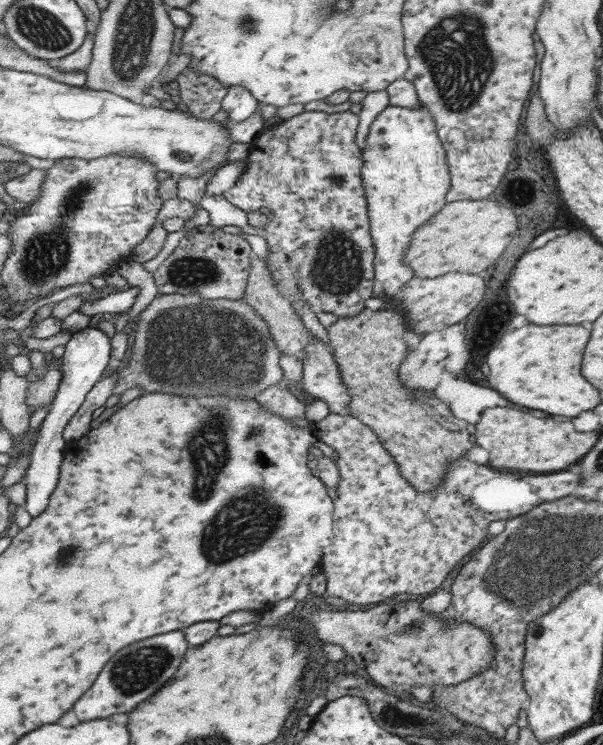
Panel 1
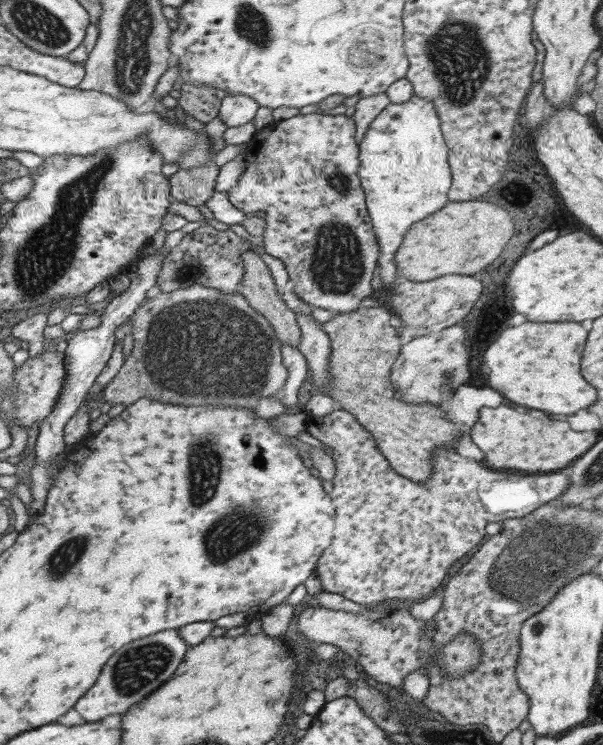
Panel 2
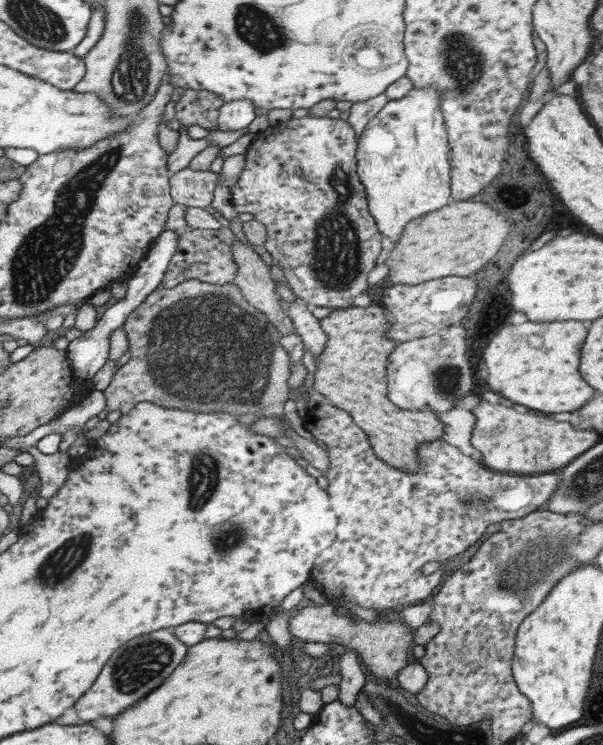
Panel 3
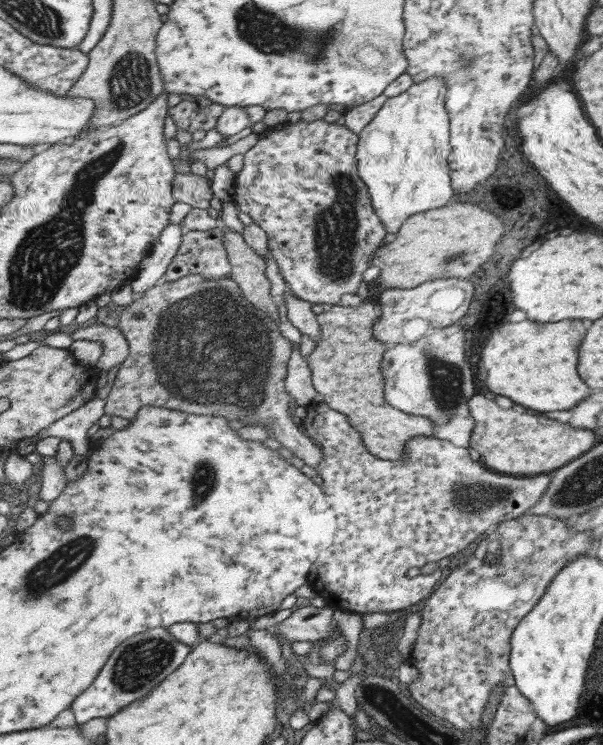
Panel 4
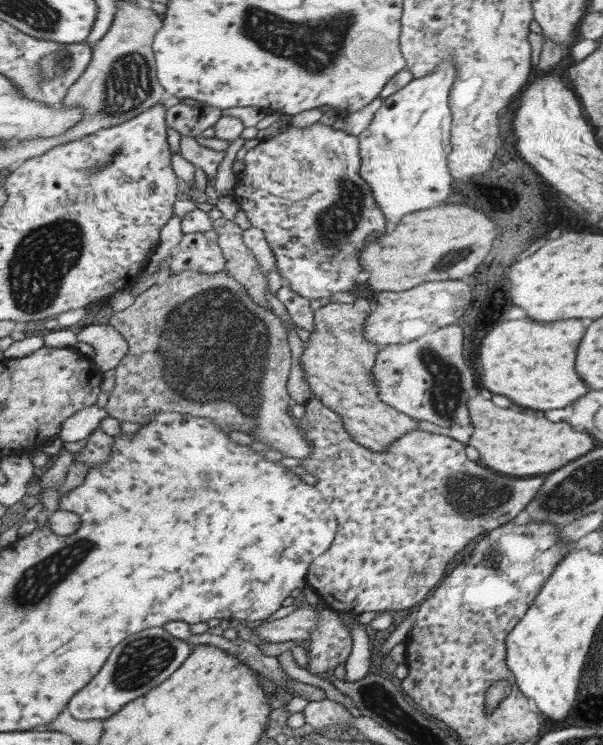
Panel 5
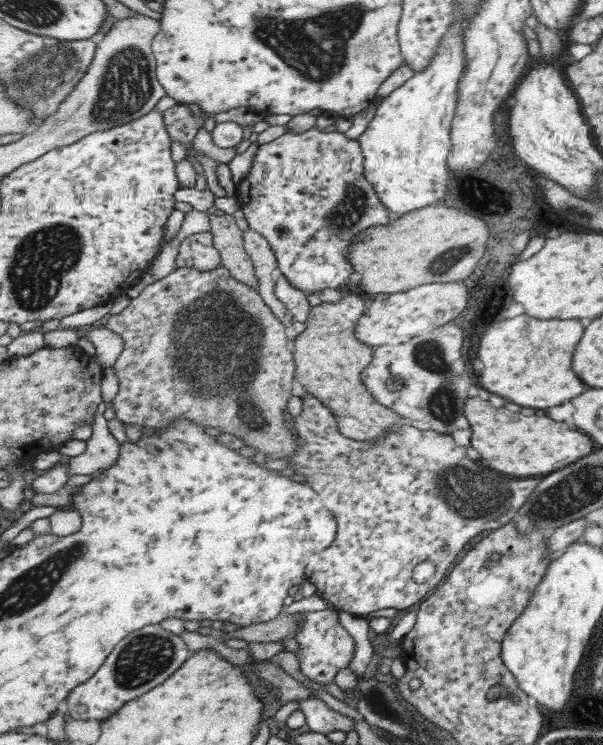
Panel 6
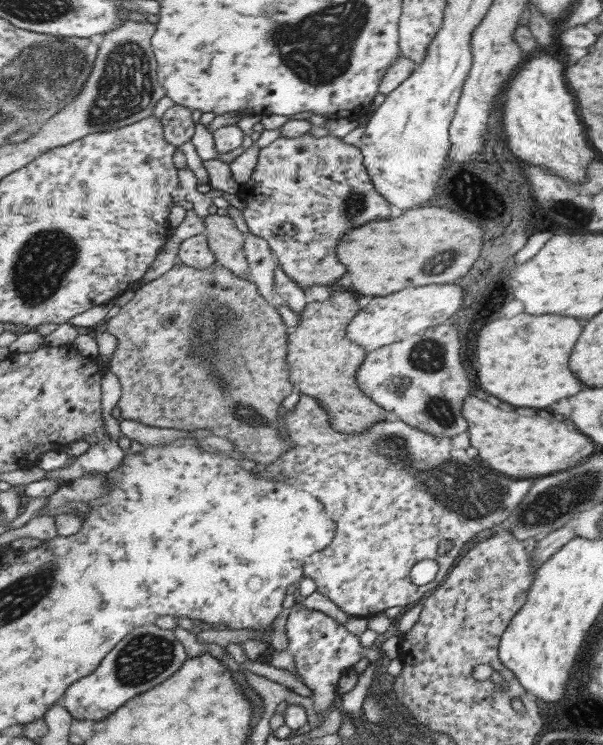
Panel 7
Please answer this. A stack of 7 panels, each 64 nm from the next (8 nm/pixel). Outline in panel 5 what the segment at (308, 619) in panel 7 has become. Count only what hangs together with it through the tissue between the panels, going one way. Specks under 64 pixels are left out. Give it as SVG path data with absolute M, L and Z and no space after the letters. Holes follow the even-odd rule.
M333 608L321 610L319 630L305 642L311 674L323 676L329 670L345 664L353 652L353 638L339 620L339 612Z

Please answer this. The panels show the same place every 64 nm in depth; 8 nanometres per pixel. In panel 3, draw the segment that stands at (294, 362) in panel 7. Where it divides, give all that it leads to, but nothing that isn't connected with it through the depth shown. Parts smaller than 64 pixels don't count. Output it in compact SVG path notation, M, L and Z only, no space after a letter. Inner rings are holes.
M367 306L367 308L347 308L347 310L331 310L327 318L321 320L323 330L329 336L327 348L319 358L317 372L315 372L315 392L325 396L327 402L331 402L335 408L345 410L351 414L355 424L367 434L371 442L371 450L379 460L385 464L391 464L393 468L415 474L419 470L419 446L427 442L435 442L443 436L443 424L441 416L431 414L431 412L409 412L409 410L399 410L395 404L391 404L389 398L389 378L387 378L387 364L389 356L393 354L397 342L387 336L387 320L389 316L381 306Z

